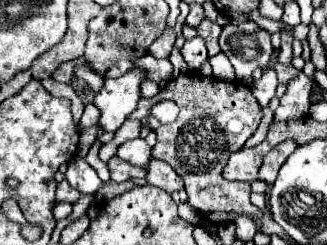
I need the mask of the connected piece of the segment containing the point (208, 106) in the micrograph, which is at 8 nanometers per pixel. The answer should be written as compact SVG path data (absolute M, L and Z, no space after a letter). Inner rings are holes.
M182 73L176 79L170 79L166 83L166 87L153 98L141 97L137 109L129 114L127 119L141 120L145 117L148 119L150 129L156 131L156 135L158 135L158 143L154 145L154 159L170 163L174 167L174 171L178 171L178 175L182 175L182 179L186 183L188 201L196 211L200 211L208 221L218 223L218 225L230 223L230 221L238 219L240 215L248 215L248 217L254 217L256 227L262 227L262 217L266 211L262 211L260 207L250 203L250 183L230 182L222 179L222 169L224 169L230 153L244 147L246 139L256 131L256 127L260 125L260 119L262 119L262 107L256 101L256 97L252 95L248 85L228 83L228 81L220 81L216 77L204 77L200 73ZM162 99L172 99L180 105L180 117L174 123L164 125L149 114L151 108Z

